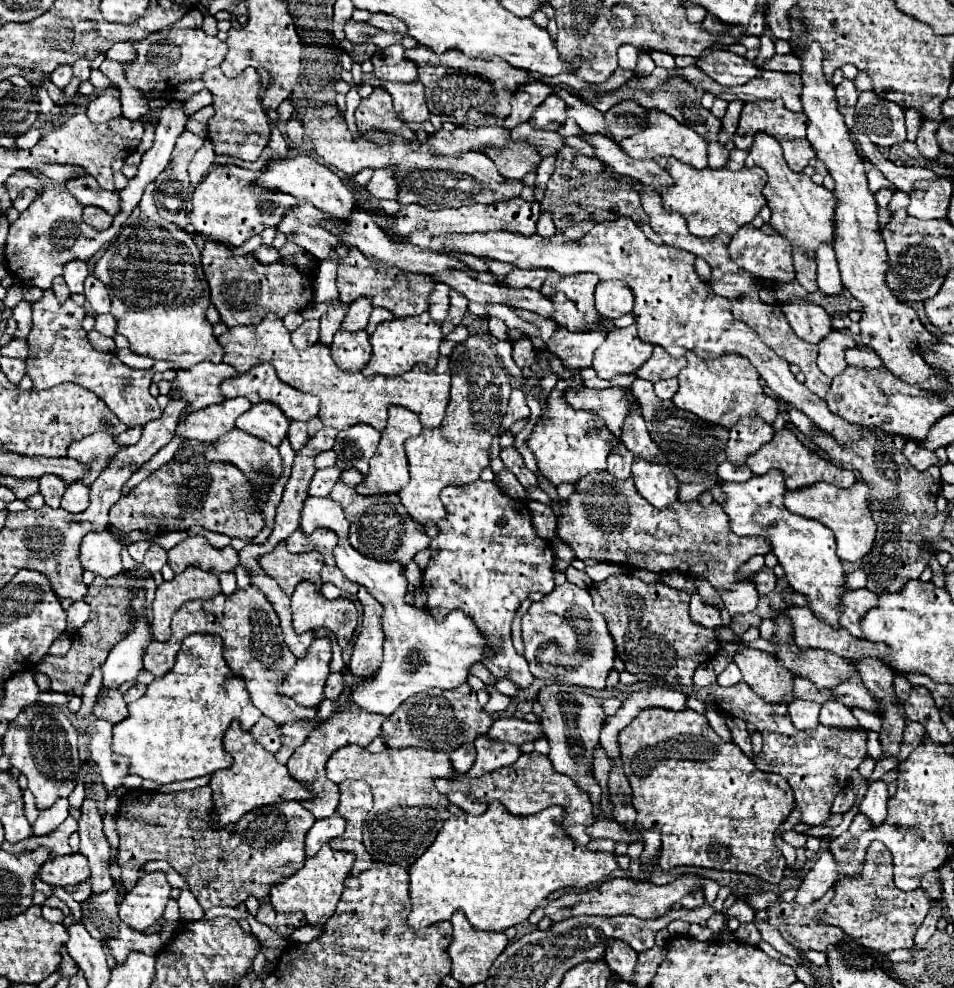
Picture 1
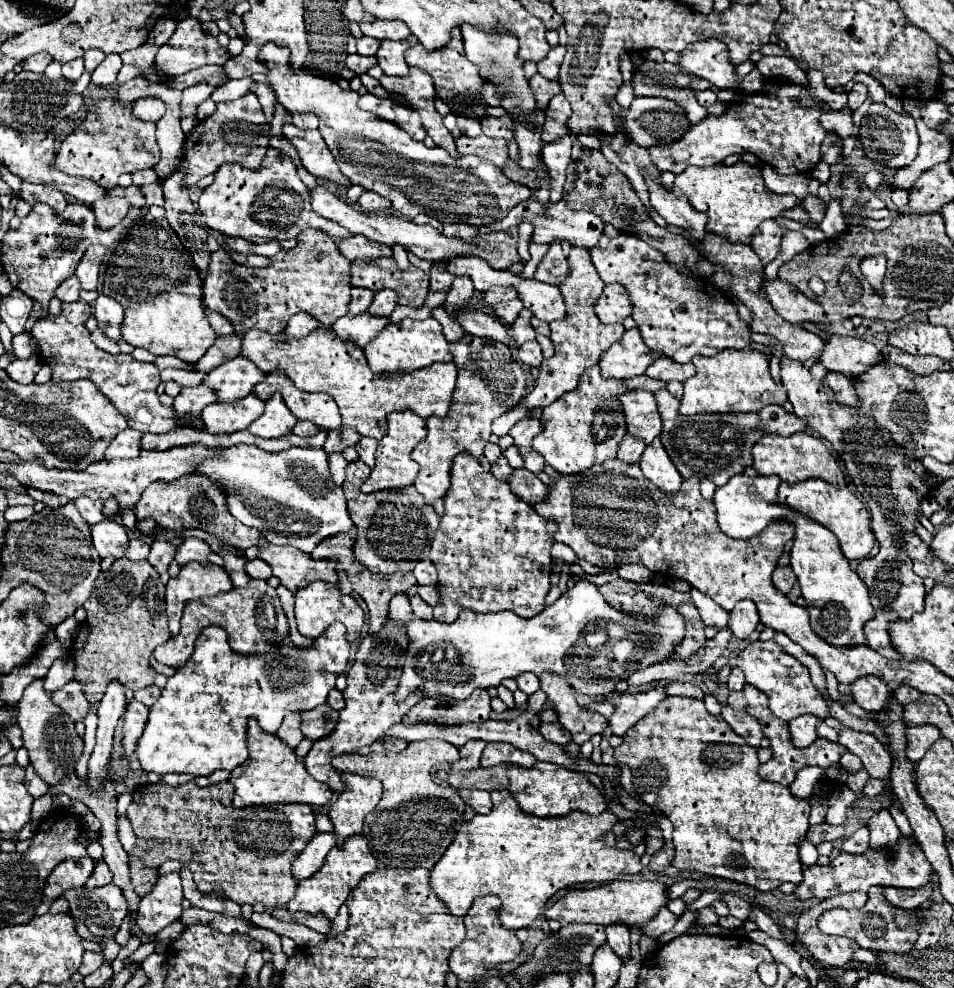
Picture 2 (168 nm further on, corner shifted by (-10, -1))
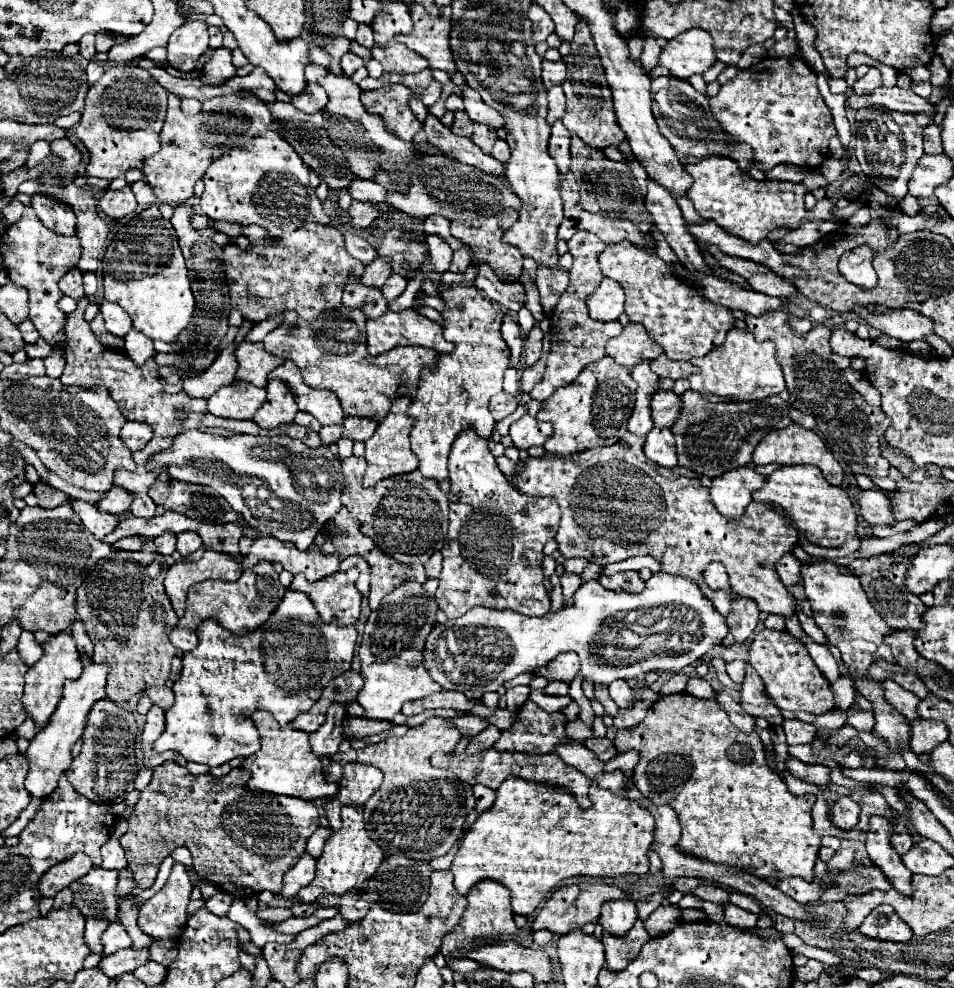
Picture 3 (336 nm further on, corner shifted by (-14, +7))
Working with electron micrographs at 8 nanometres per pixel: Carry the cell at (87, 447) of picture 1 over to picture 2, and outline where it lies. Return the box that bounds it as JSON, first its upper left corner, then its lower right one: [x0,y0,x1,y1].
[104,428,140,460]

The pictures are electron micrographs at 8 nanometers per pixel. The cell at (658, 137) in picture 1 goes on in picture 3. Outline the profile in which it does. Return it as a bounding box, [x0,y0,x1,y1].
[710,56,836,172]

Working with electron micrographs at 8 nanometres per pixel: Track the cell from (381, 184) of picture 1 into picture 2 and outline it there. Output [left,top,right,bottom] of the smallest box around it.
[358,190,392,212]

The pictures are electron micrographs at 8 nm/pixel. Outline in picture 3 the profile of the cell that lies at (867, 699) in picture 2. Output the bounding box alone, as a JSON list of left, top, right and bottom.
[884,680,920,720]

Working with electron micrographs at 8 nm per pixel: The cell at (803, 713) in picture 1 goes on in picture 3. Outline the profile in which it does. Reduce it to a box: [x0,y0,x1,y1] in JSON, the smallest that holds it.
[782,720,816,744]

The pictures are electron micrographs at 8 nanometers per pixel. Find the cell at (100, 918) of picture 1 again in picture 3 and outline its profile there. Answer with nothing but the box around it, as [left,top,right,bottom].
[70,868,118,922]

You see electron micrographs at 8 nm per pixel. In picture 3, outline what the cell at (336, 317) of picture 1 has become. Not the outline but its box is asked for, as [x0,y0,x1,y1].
[362,256,392,288]

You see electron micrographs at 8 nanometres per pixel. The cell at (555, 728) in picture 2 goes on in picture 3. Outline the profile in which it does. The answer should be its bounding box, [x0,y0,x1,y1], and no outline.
[568,718,592,742]

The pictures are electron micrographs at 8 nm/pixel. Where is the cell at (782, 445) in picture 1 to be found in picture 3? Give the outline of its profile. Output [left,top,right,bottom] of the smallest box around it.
[752,424,842,486]

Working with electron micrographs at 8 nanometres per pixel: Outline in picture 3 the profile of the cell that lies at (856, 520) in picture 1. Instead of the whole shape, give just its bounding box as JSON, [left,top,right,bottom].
[752,466,856,548]

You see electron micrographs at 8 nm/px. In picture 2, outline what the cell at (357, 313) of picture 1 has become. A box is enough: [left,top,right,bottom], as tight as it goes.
[368,290,396,316]

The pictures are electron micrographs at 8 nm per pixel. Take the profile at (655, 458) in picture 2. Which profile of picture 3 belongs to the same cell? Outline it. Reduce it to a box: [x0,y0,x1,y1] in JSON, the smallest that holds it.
[644,428,676,468]

